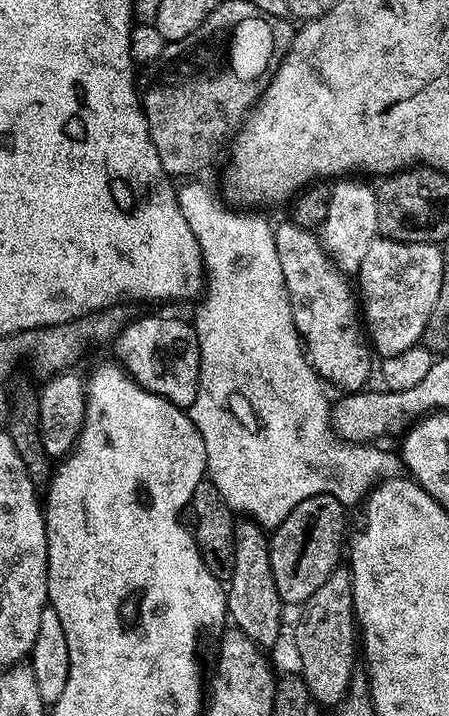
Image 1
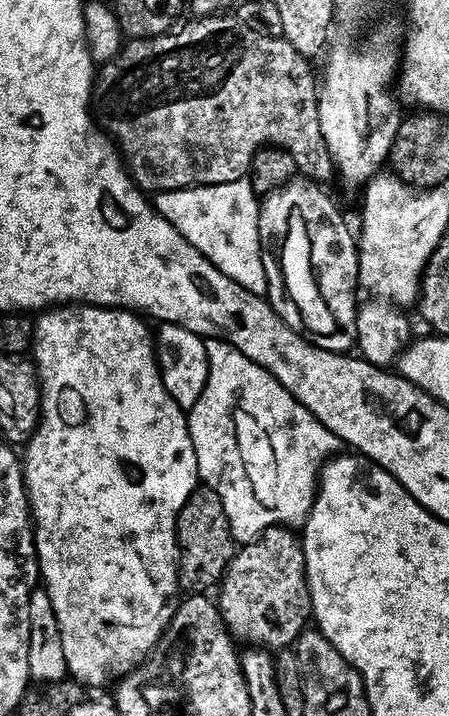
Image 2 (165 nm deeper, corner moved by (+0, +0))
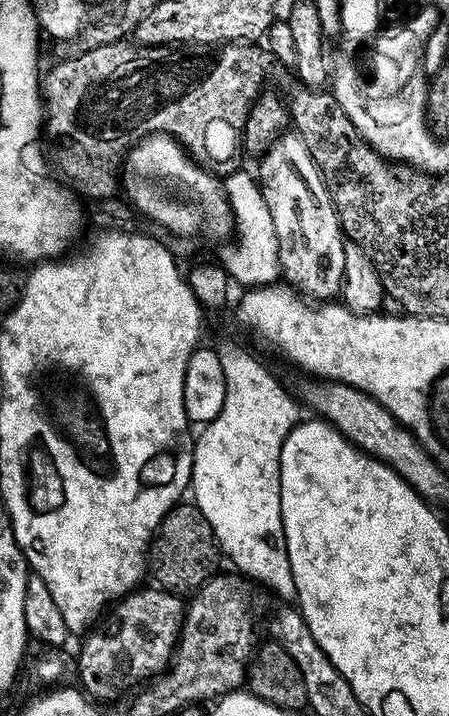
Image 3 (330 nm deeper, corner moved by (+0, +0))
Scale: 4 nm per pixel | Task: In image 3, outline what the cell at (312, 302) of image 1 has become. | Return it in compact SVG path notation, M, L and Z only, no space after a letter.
M295 130L285 131L259 157L260 172L258 183L262 198L266 198L266 206L270 209L270 218L274 218L274 234L278 238L280 251L280 271L283 279L291 287L305 297L316 302L328 302L341 295L344 286L344 271L346 270L346 256L344 245L346 237L344 229L340 227L340 219L336 213L334 202L328 193L328 187L320 178L320 171L310 154L306 150L306 142Z

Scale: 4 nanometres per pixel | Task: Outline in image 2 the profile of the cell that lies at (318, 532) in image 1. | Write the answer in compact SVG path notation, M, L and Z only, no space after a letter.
M291 527L268 528L261 536L237 547L236 555L224 571L224 579L218 585L218 607L224 625L232 634L232 639L248 646L259 646L269 650L284 650L295 645L301 632L305 631L312 615L308 579L304 573L304 546L299 535Z

